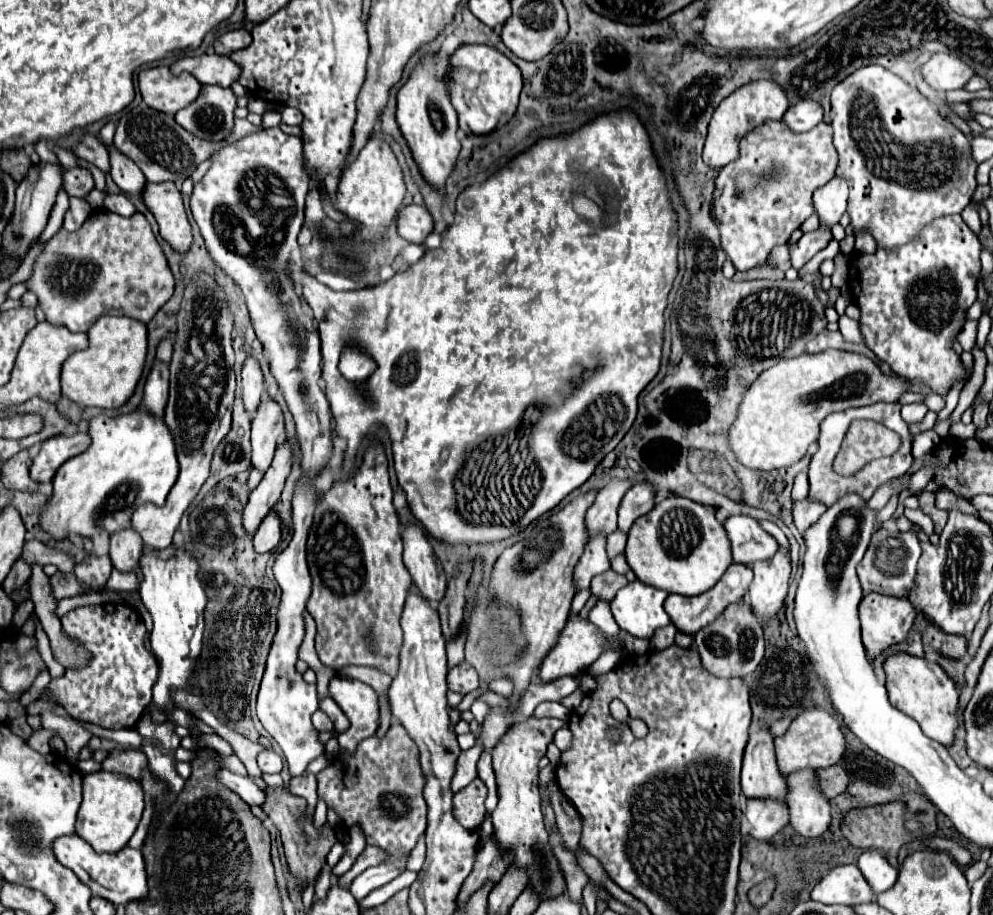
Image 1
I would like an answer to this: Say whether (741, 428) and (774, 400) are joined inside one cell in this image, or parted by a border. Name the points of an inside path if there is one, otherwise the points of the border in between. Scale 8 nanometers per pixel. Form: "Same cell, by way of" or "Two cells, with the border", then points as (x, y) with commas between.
Same cell, by way of (754, 409)

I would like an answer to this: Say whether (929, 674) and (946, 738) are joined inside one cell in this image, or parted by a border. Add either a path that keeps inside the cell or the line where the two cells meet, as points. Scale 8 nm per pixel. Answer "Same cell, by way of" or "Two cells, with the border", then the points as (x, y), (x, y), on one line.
Same cell, by way of (930, 712)

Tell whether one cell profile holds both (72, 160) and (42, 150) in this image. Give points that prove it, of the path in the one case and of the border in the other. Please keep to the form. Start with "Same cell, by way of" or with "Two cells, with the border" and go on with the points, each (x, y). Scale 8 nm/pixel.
Two cells, with the border (52, 146), (54, 153), (58, 156), (61, 166)

